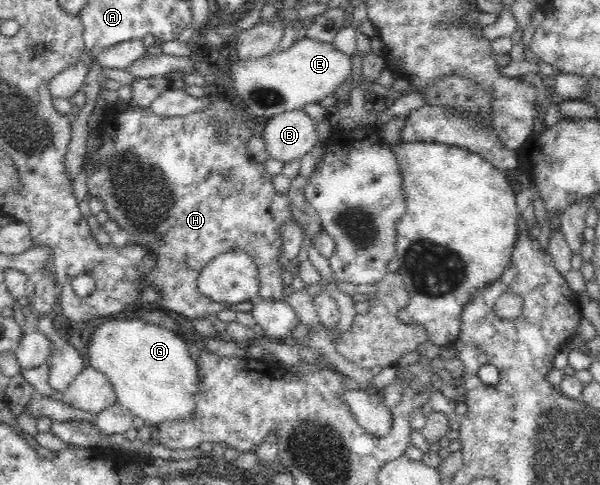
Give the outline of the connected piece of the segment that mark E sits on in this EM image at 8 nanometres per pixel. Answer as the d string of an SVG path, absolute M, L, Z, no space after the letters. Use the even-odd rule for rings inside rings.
M305 37L295 39L287 50L278 50L261 59L234 62L228 74L232 81L227 87L241 97L247 110L253 116L271 117L287 110L303 110L334 95L351 74L358 75L358 64L332 44Z

